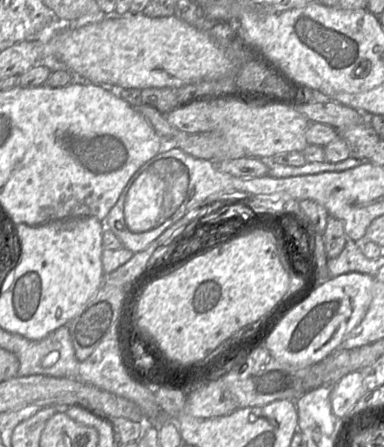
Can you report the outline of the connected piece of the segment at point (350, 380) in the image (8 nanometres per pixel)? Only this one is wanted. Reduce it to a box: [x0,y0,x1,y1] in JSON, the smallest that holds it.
[330,371,366,421]

